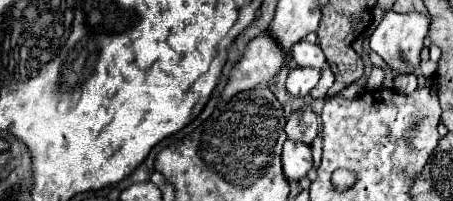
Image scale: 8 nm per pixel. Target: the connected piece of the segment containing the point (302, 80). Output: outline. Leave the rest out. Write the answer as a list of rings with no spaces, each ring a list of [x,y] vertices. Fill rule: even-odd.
[[[294,67],[294,69],[290,69],[288,81],[286,81],[286,89],[294,97],[304,97],[318,83],[318,79],[320,79],[320,69]]]

